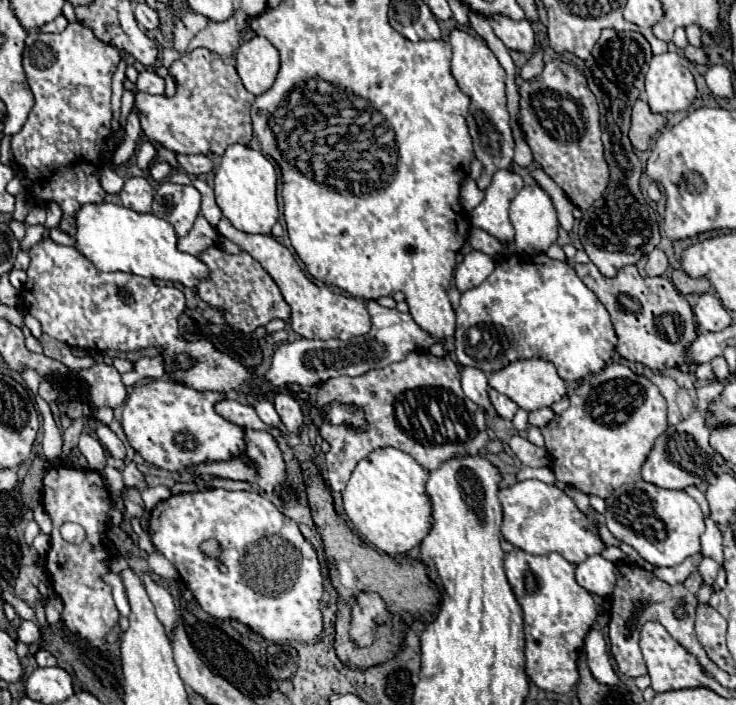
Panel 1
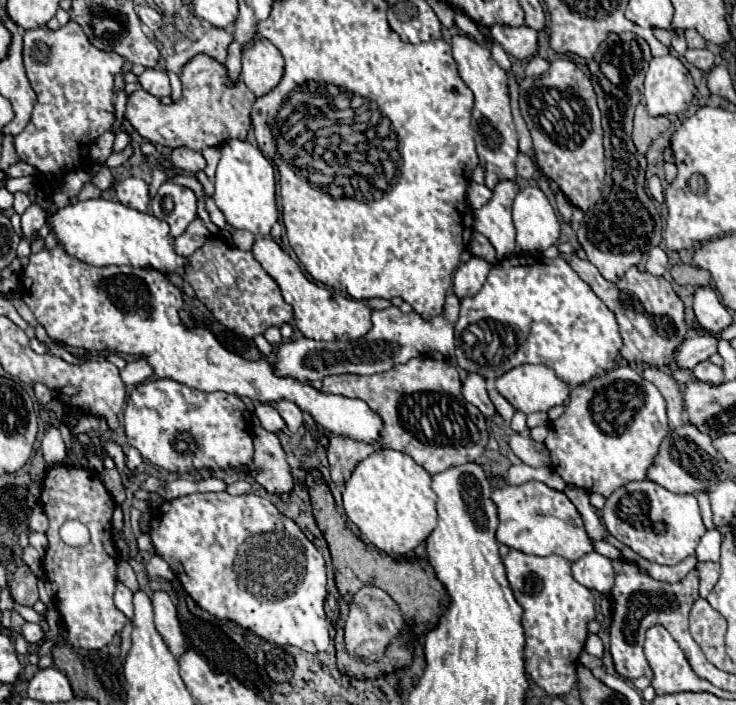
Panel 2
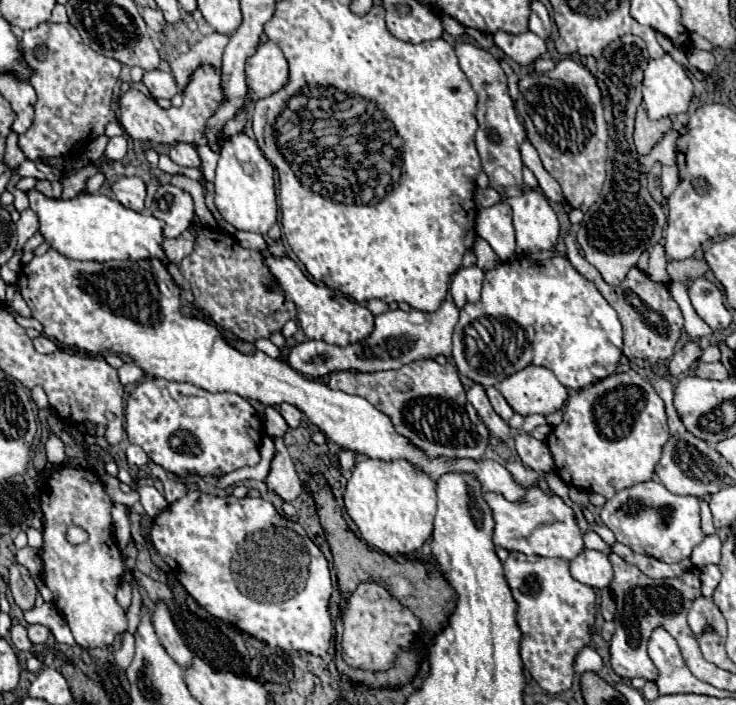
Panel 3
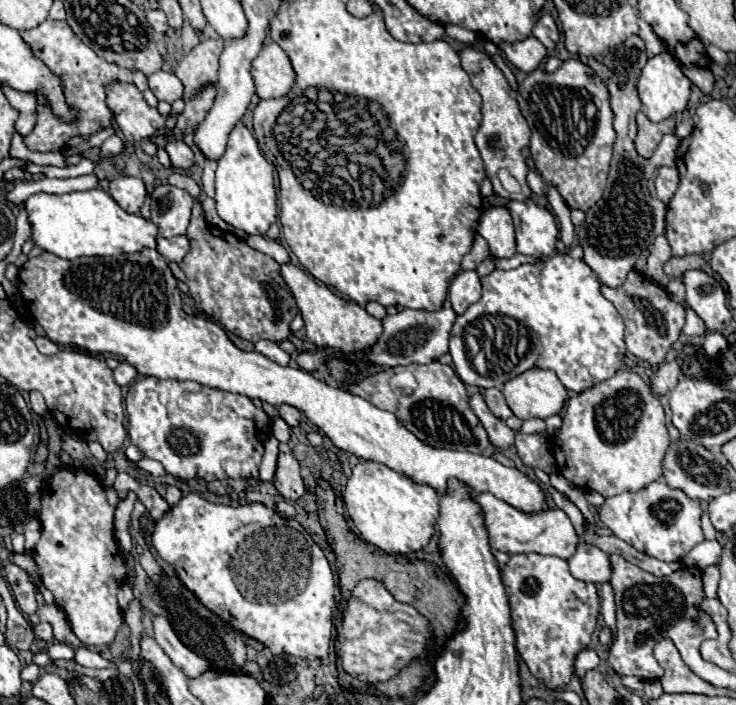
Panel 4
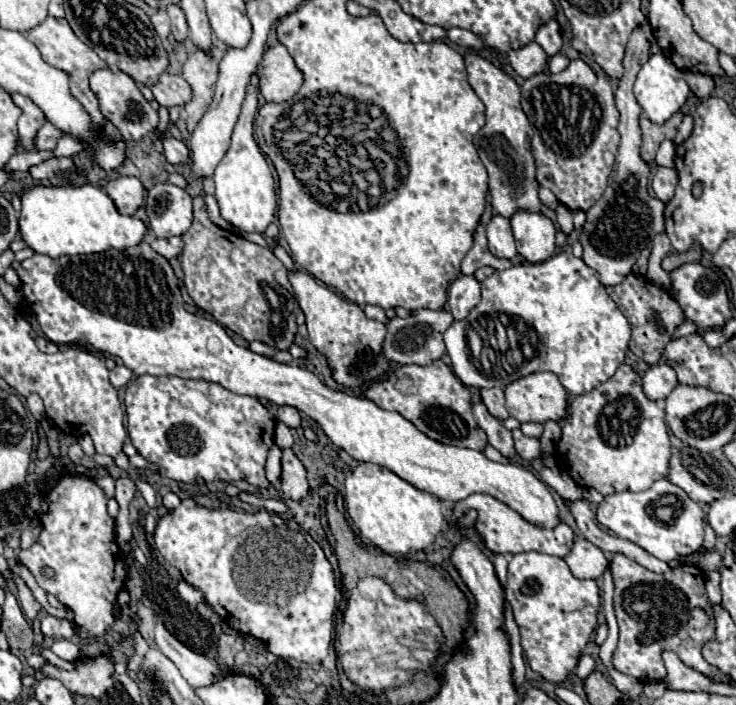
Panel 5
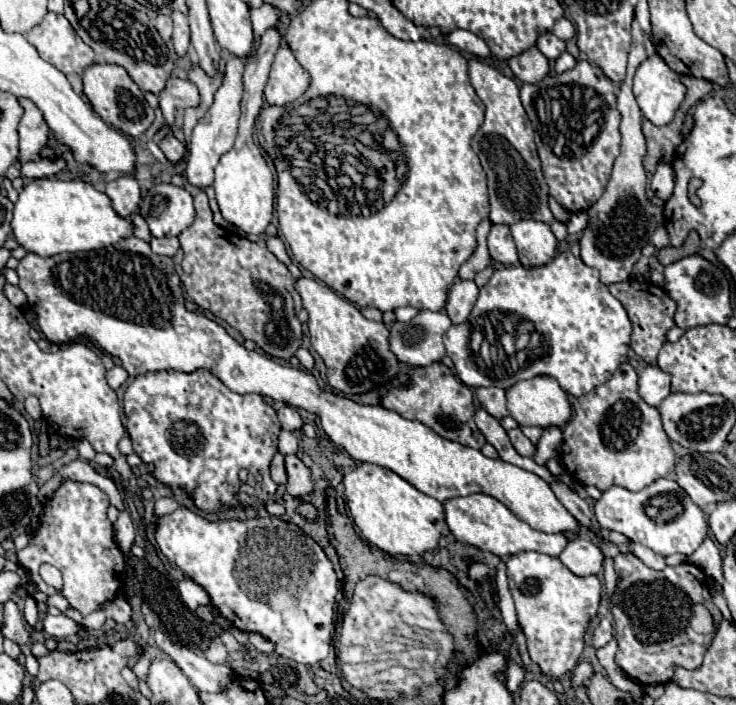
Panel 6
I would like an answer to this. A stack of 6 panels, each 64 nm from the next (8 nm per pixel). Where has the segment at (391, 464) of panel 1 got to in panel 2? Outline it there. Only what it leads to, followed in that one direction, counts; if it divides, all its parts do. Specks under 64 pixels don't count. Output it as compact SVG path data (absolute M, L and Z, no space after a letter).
M396 450L374 452L354 468L350 480L346 480L344 484L342 498L344 498L346 516L358 526L366 542L384 550L388 556L394 558L394 556L412 552L436 528L436 494L430 484L432 484L432 476L420 464L416 464L408 454L396 452Z

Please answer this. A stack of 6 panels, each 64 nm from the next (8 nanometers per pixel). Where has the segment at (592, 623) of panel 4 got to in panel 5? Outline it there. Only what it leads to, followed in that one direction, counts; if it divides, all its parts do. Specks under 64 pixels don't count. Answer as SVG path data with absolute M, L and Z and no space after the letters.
M522 552L510 556L506 600L512 604L522 634L522 648L530 668L544 680L562 684L576 668L578 658L596 626L600 590L596 580L578 580L558 556Z

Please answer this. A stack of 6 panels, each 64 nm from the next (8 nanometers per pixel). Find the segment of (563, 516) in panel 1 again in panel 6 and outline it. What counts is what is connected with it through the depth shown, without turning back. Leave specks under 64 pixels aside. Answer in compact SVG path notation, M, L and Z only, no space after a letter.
M488 494L450 498L444 502L444 510L446 510L446 524L458 542L470 544L482 552L490 552L500 558L526 550L536 550L548 556L560 556L560 552L568 544L568 538L564 534L546 534L530 528L526 522L516 518L502 502L498 502Z

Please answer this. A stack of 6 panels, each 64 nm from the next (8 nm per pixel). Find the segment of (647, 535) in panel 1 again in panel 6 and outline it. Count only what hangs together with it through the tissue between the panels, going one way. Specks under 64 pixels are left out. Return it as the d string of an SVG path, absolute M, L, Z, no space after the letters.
M658 478L656 482L652 482L650 486L638 490L638 492L626 490L622 486L610 486L594 502L594 514L596 514L596 520L600 522L602 528L616 530L616 532L628 536L632 542L638 542L638 544L654 550L660 556L670 556L670 554L676 554L676 552L688 556L702 544L702 540L708 534L708 522L706 522L704 512L690 500L690 496L678 486L678 482L674 482L670 478Z

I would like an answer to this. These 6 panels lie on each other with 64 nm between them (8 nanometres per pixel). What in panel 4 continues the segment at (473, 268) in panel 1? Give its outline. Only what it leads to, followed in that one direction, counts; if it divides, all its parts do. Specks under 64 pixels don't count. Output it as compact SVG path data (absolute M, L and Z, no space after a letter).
M458 272L456 278L450 282L450 290L448 290L448 300L452 304L452 310L456 314L464 314L466 308L474 302L480 300L480 278L476 272Z

